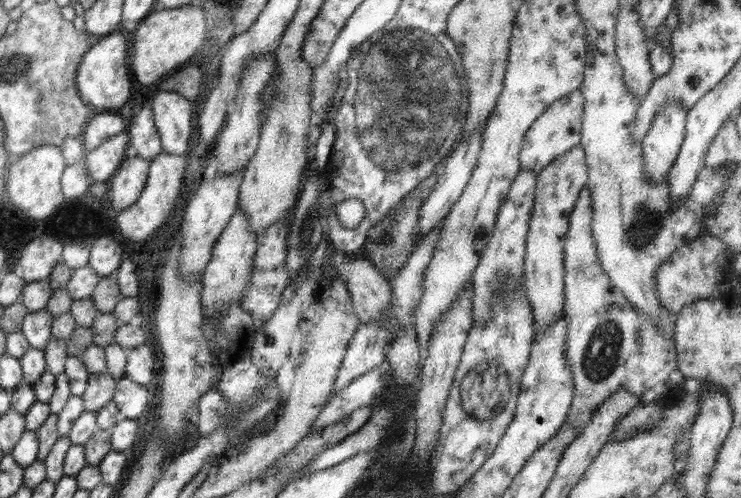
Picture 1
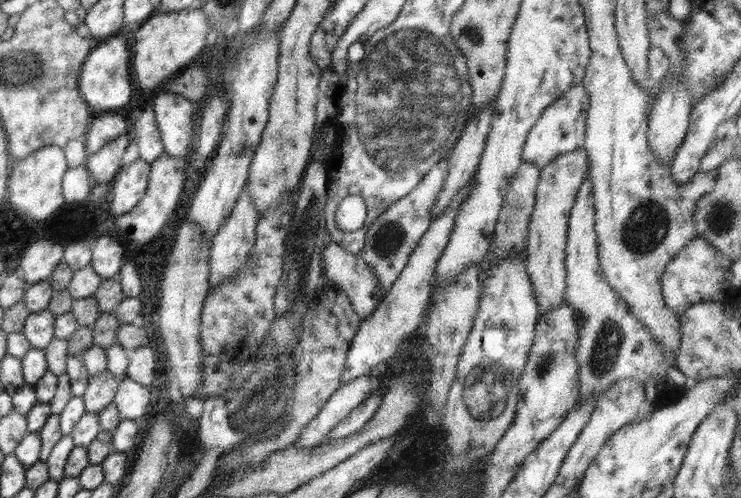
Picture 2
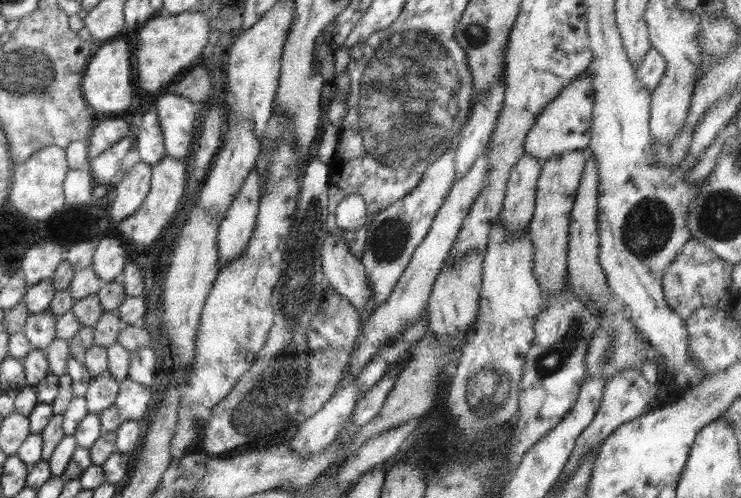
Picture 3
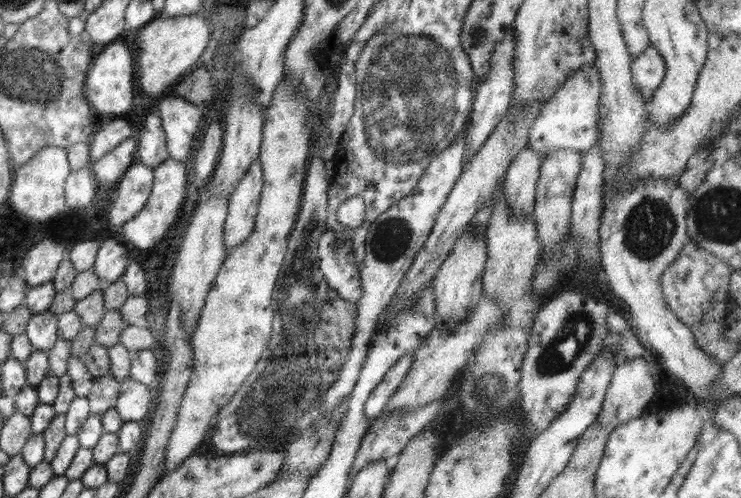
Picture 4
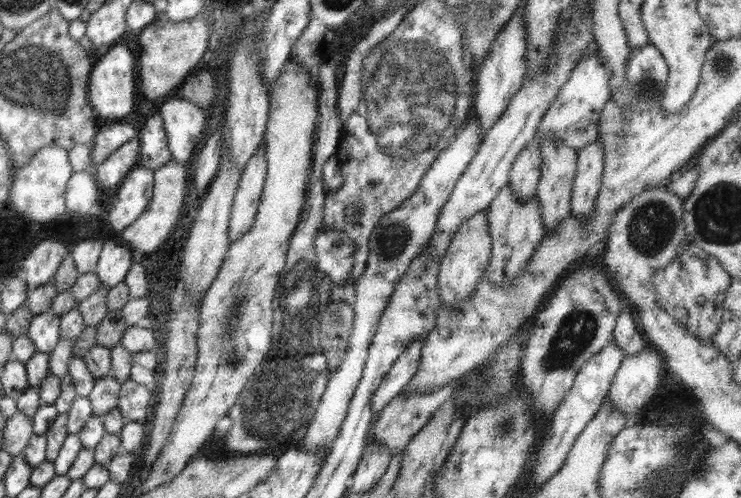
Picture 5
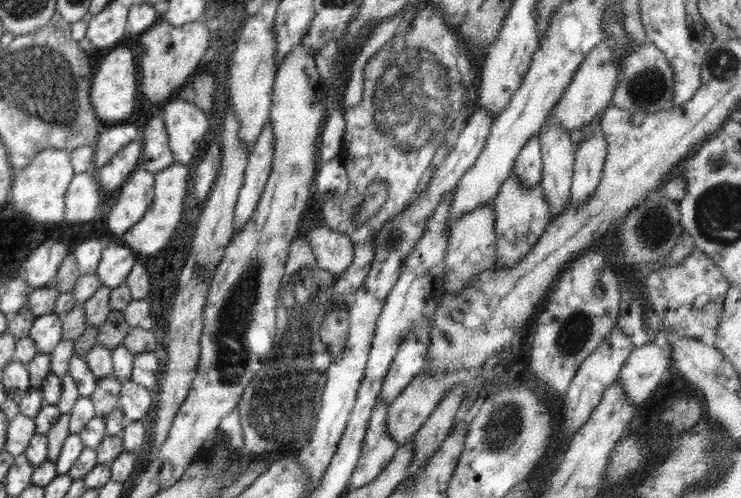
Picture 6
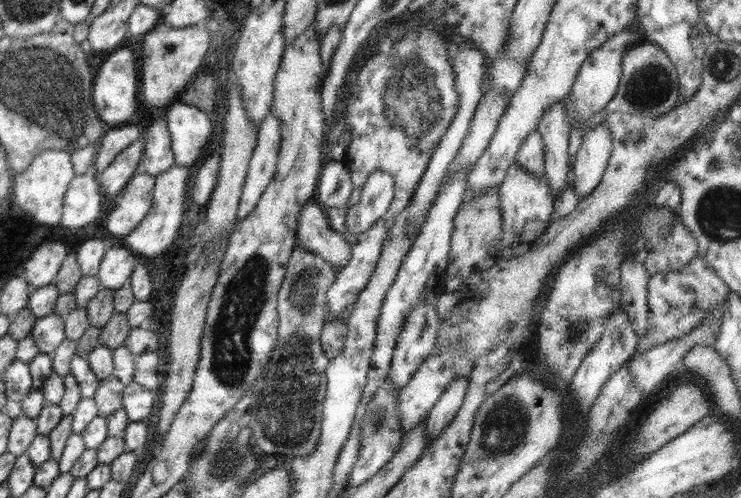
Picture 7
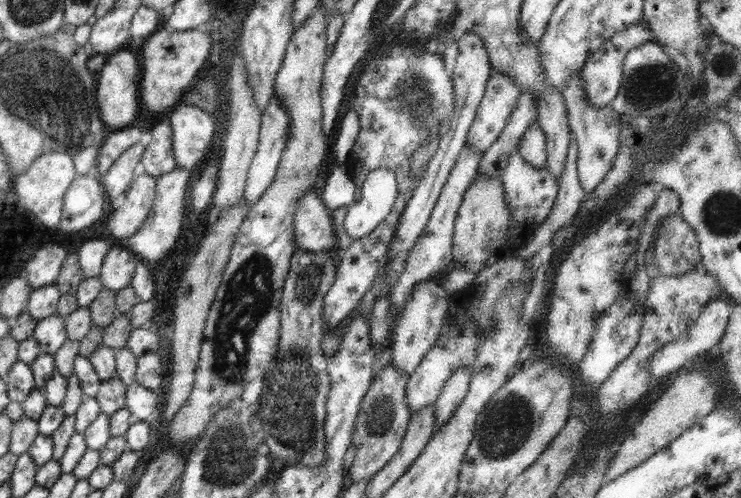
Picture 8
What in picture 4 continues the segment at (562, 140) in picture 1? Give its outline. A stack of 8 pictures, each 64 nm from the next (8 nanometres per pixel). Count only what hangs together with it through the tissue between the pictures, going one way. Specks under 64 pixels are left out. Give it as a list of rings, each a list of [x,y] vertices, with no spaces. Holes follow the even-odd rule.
[[[594,61],[584,64],[576,70],[546,101],[536,116],[534,124],[528,134],[528,145],[537,155],[546,155],[548,152],[571,149],[578,152],[587,152],[598,142],[598,112],[600,112],[601,85],[600,69]]]

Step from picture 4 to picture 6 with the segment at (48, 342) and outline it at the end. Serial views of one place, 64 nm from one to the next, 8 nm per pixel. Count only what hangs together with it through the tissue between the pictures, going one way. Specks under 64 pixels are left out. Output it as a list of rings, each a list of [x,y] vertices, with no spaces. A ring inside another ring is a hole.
[[[54,312],[35,317],[29,337],[34,340],[39,353],[50,354],[63,339],[62,317]]]

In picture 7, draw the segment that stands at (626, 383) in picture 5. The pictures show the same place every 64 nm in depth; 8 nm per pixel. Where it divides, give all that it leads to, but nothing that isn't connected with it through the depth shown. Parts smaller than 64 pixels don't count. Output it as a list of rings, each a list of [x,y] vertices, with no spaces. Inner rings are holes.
[[[725,303],[716,305],[716,307],[714,307],[706,317],[704,317],[702,325],[694,328],[691,333],[682,335],[678,339],[664,342],[664,344],[658,344],[658,346],[648,348],[648,350],[644,350],[644,352],[640,350],[640,352],[636,352],[628,360],[628,369],[630,369],[630,373],[634,375],[634,381],[636,381],[636,385],[642,389],[644,397],[647,394],[650,394],[650,392],[656,388],[658,382],[664,380],[673,368],[675,369],[679,364],[682,364],[684,354],[686,354],[688,350],[692,350],[694,346],[710,346],[710,342],[708,342],[708,340],[714,340],[718,335],[720,324],[722,324],[722,316],[724,316],[724,310]]]

